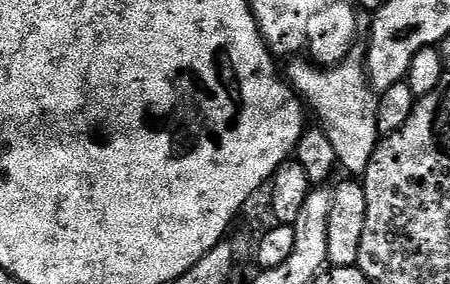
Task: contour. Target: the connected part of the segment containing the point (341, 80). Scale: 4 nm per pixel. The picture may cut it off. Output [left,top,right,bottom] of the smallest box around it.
[285,45,381,177]

